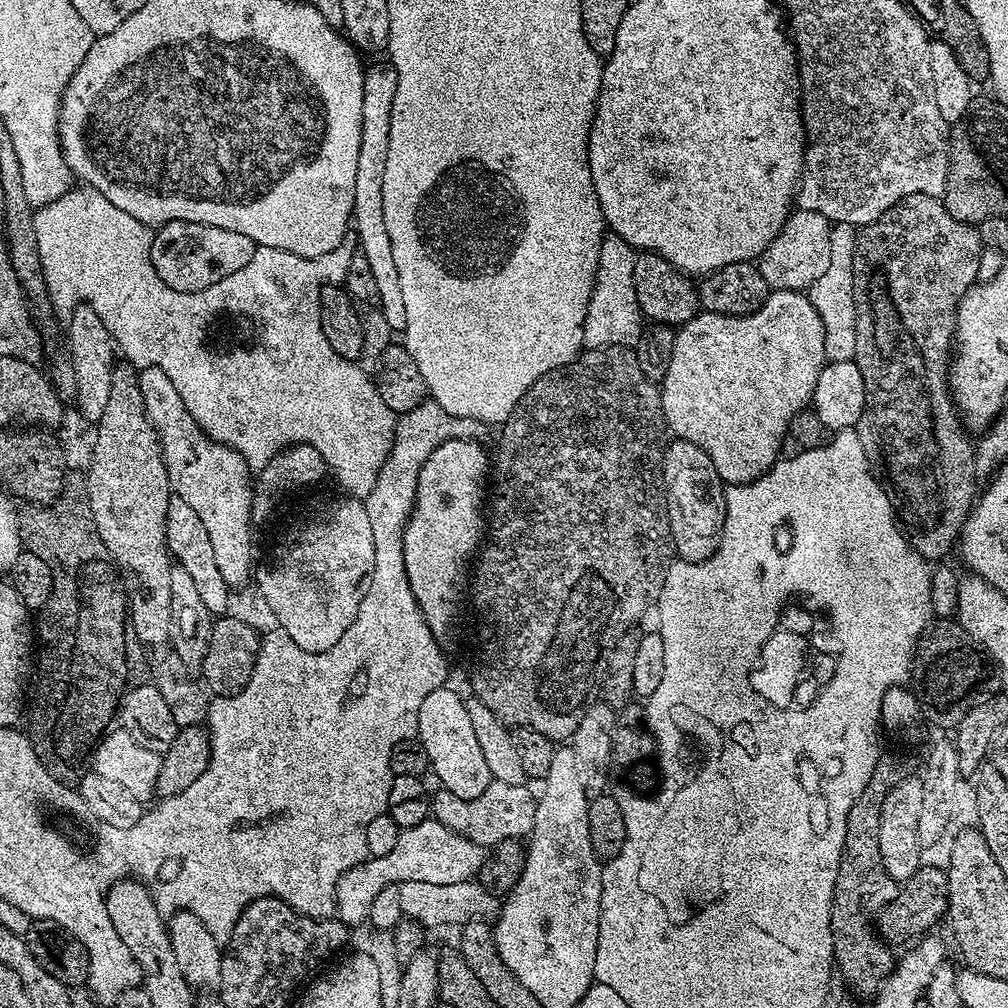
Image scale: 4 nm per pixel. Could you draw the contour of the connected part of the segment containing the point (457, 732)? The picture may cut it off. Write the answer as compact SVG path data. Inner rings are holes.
M451 686L430 690L418 710L416 736L428 755L428 767L431 775L440 779L439 787L458 798L478 798L486 786L493 782L490 766L478 747L478 738L474 735L474 726L470 726L470 714L466 714L465 697L459 696Z

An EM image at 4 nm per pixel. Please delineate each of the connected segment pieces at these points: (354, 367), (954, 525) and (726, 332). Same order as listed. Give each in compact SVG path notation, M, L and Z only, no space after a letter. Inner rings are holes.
M73 186L66 194L62 194L62 198L47 205L46 212L48 212L48 240L46 236L46 254L42 255L42 270L48 283L48 296L57 313L70 314L80 304L88 304L94 310L94 314L98 314L98 318L102 318L102 326L106 326L106 330L112 335L115 347L119 351L120 348L124 351L123 359L137 370L160 368L162 374L166 374L166 378L170 378L170 382L174 382L174 390L178 390L190 418L194 418L194 422L198 422L200 429L211 440L217 440L238 450L238 454L242 454L242 458L248 463L249 469L259 470L266 467L276 457L276 453L284 448L307 446L316 450L324 459L327 471L331 475L332 472L336 475L337 482L348 491L345 493L349 497L357 500L365 500L368 497L370 490L374 490L374 482L378 482L378 474L392 449L398 416L397 413L388 409L386 402L382 402L382 394L378 394L375 379L369 373L364 372L357 361L347 360L334 354L330 342L326 342L326 334L322 334L322 322L320 321L320 289L325 287L326 282L343 281L346 266L350 266L350 258L354 258L354 254L358 250L355 235L344 236L340 245L334 250L315 258L290 254L290 250L282 250L274 246L258 246L254 250L250 262L246 262L246 266L242 270L234 270L234 274L230 274L222 282L214 282L214 286L206 286L206 290L201 292L179 292L166 286L166 282L162 282L162 278L158 278L158 274L154 270L152 265L153 229L147 224L130 218L130 214L126 214L126 210L118 210L118 206L114 206L114 202L110 202L110 198L98 194L98 190L87 186ZM238 311L246 311L248 317L258 322L260 333L262 333L259 346L247 353L235 346L229 347L229 352L212 352L211 346L208 345L208 331L212 328L212 319L215 316L223 317L225 314Z
M910 194L902 198L886 214L879 216L874 222L863 225L856 237L856 249L854 250L854 306L856 307L856 355L854 357L858 370L862 370L862 378L866 382L866 406L862 410L862 418L856 425L856 433L860 436L862 450L868 459L868 466L872 475L879 480L888 495L888 501L892 503L895 515L906 533L908 543L925 561L940 562L948 551L953 551L960 535L960 528L964 524L965 517L972 509L974 497L977 495L976 484L976 450L969 433L966 431L961 419L956 415L952 407L952 395L948 393L948 366L950 357L954 352L954 337L956 335L955 310L960 305L962 297L968 293L969 288L977 283L978 262L982 245L979 234L973 225L966 222L958 222L954 214L946 210L943 199L926 194Z
M769 291L766 302L756 311L745 316L727 316L717 312L697 312L694 319L679 325L676 341L674 342L674 354L670 358L670 370L666 370L664 383L659 385L660 401L664 407L664 423L667 431L677 440L694 442L698 450L706 450L710 454L710 462L714 466L717 477L725 485L751 484L753 480L764 472L767 472L780 456L780 444L784 437L789 435L788 423L799 411L807 409L812 402L814 386L818 382L818 374L824 368L824 331L822 330L822 318L818 318L818 310L814 310L812 301L803 291L781 292Z

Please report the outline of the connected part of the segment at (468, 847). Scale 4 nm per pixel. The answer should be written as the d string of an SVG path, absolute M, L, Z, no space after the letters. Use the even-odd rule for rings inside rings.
M435 818L418 822L413 828L402 828L390 854L371 857L340 875L336 883L335 915L349 926L363 925L368 919L370 902L374 902L382 890L406 882L431 882L433 885L466 882L479 873L485 855L481 845L470 842L470 838L462 838L462 834L454 834L454 830L442 826Z

